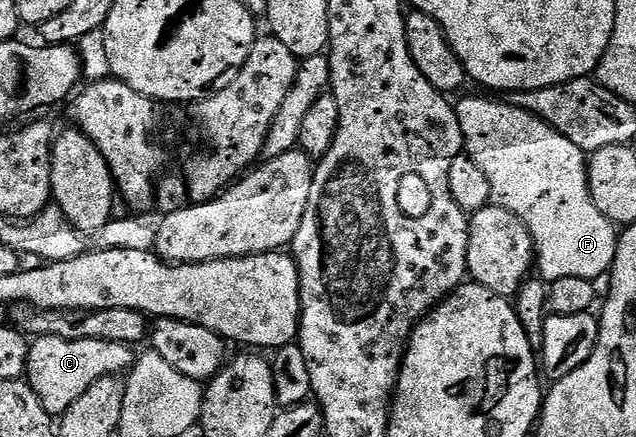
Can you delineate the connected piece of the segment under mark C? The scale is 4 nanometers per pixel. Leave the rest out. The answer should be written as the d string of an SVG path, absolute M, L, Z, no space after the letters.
M42 335L31 340L32 349L28 358L26 381L38 393L42 405L48 414L59 417L94 385L94 381L104 379L108 375L119 376L133 366L133 348L127 343L114 341L70 341L62 337Z

